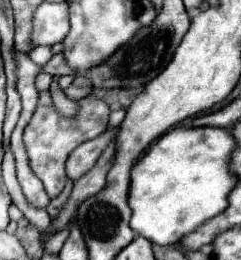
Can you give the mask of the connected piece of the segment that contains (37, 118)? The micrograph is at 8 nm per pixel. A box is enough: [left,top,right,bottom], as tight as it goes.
[24,97,110,197]

